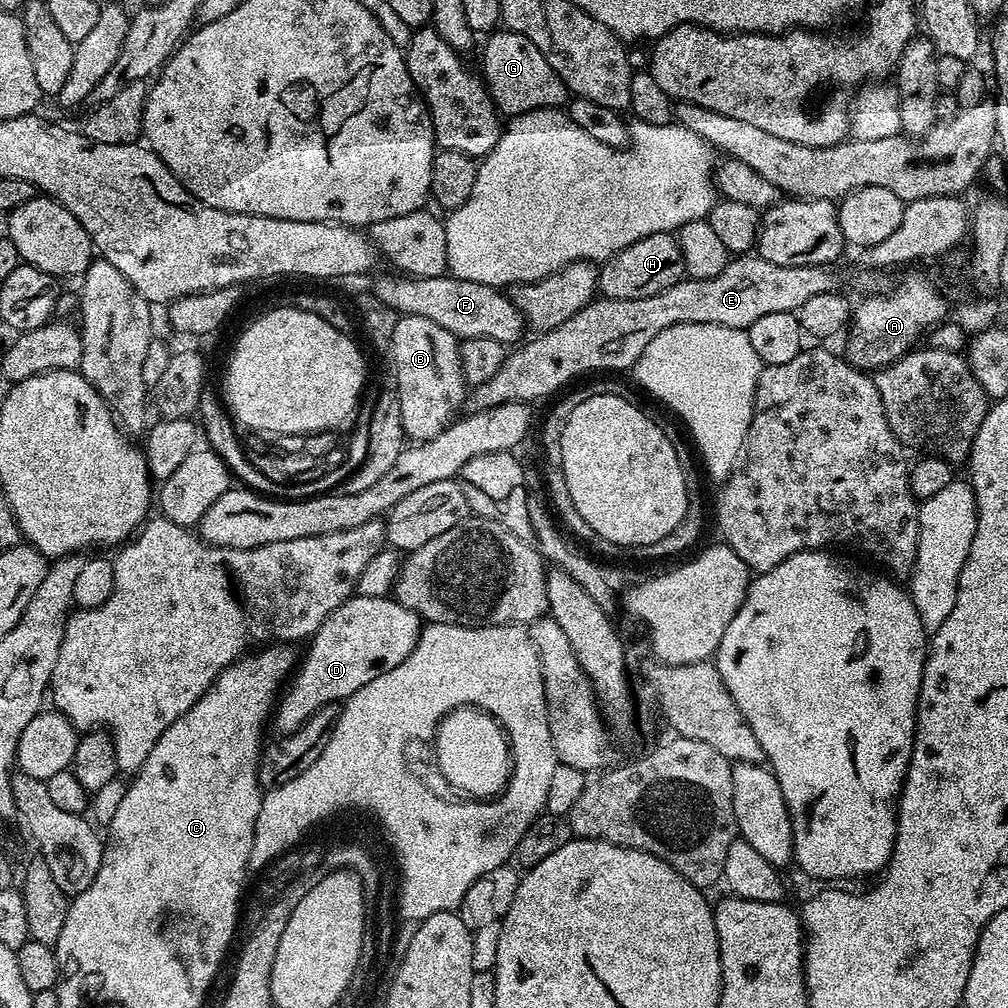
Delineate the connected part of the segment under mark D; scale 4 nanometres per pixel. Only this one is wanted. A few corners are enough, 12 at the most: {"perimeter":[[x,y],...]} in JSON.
{"perimeter":[[353,594],[307,641],[281,737],[410,658],[420,615]]}

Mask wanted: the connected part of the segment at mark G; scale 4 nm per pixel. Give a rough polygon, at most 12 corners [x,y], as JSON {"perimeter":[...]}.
{"perimeter":[[517,32],[484,44],[482,79],[505,117],[563,109],[568,87]]}

